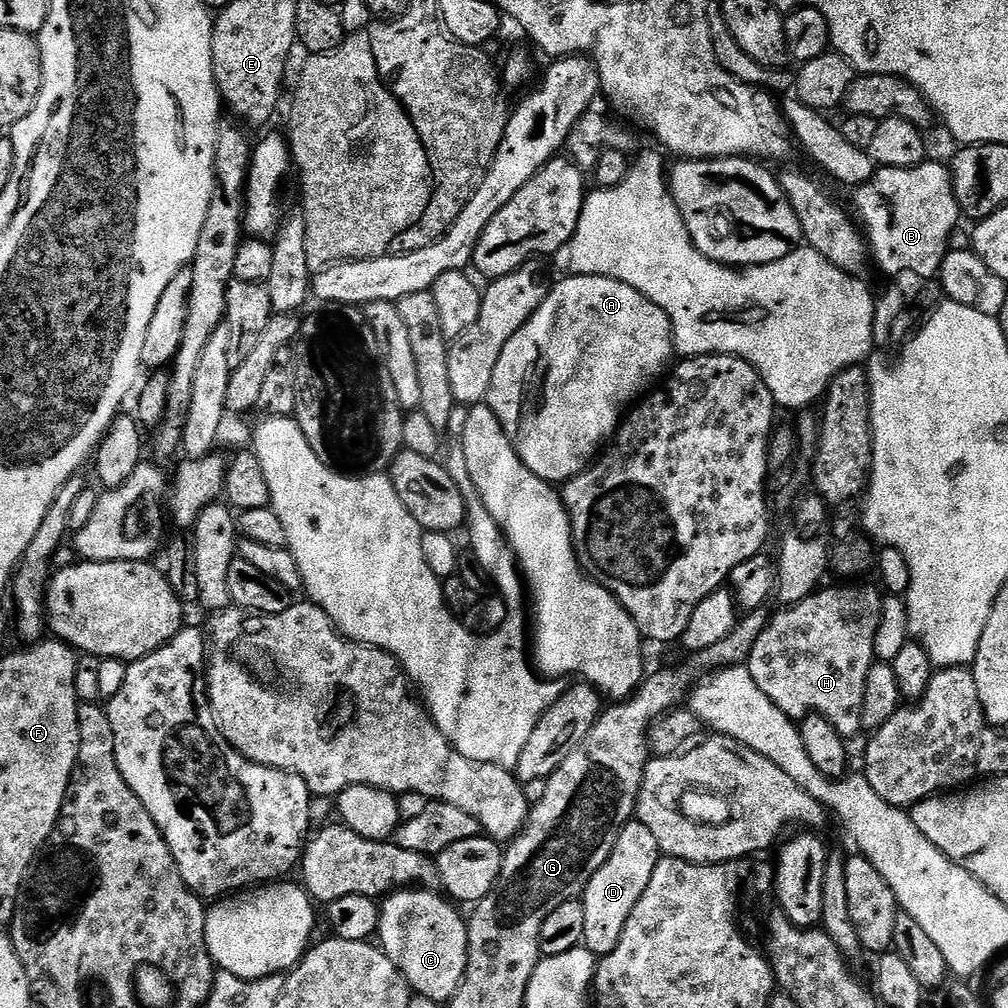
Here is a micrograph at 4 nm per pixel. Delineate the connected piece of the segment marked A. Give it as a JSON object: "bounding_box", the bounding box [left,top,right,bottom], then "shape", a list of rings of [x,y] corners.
{"bounding_box":[486,275,674,486],"shape":[[[565,275],[560,279],[564,280],[558,281],[557,284],[553,283],[549,287],[548,296],[540,303],[536,313],[514,334],[514,338],[510,338],[510,342],[506,342],[506,350],[502,350],[502,356],[498,358],[498,366],[494,366],[494,380],[490,382],[486,401],[488,407],[494,410],[502,430],[510,438],[518,458],[522,458],[524,465],[533,474],[553,486],[567,484],[601,455],[605,445],[615,437],[617,427],[621,423],[622,417],[629,411],[630,405],[639,401],[653,387],[652,380],[659,381],[669,371],[670,365],[673,363],[672,356],[674,357],[672,323],[667,314],[658,306],[654,306],[654,302],[650,302],[645,296],[638,294],[638,290],[634,290],[634,286],[626,286],[626,282],[618,282],[614,278],[605,276]]]}

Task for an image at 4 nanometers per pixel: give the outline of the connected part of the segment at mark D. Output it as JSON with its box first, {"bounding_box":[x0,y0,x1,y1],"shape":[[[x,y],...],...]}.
{"bounding_box":[582,818,662,957],"shape":[[[635,818],[618,834],[618,842],[614,842],[614,850],[610,850],[610,858],[590,878],[584,888],[582,910],[585,920],[585,935],[583,947],[589,948],[595,956],[602,957],[610,954],[622,942],[622,932],[626,930],[626,922],[638,906],[638,898],[646,894],[646,886],[650,886],[650,878],[654,875],[654,866],[662,858],[658,841],[654,833],[642,821]]]}

